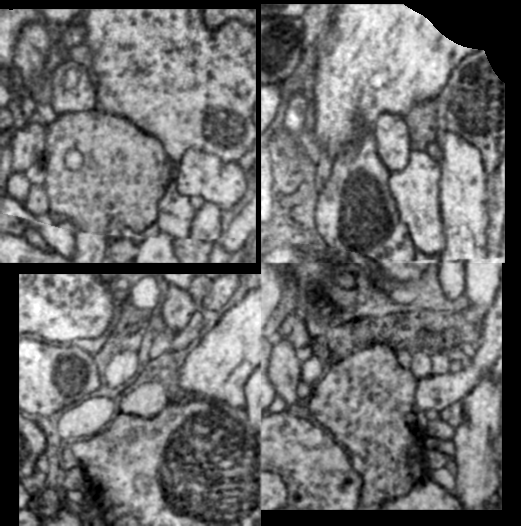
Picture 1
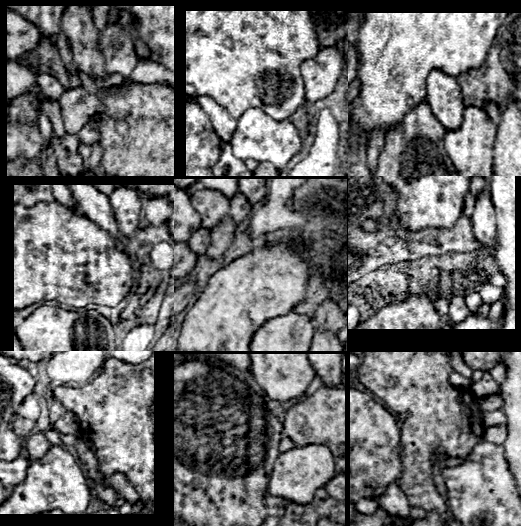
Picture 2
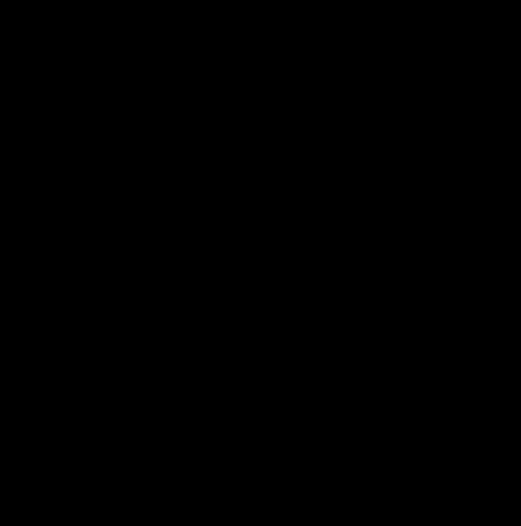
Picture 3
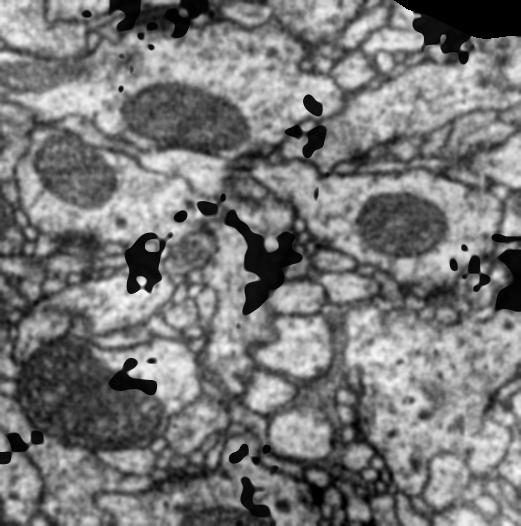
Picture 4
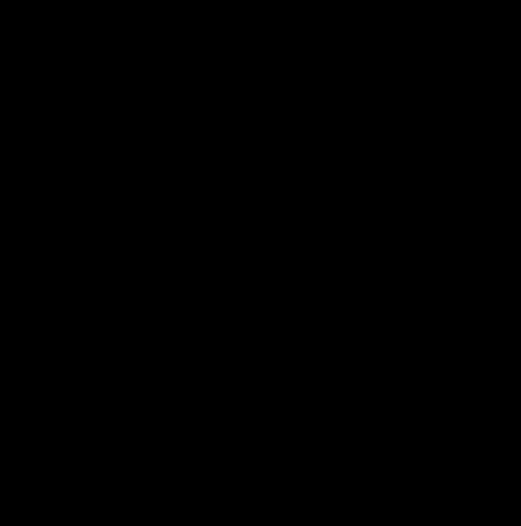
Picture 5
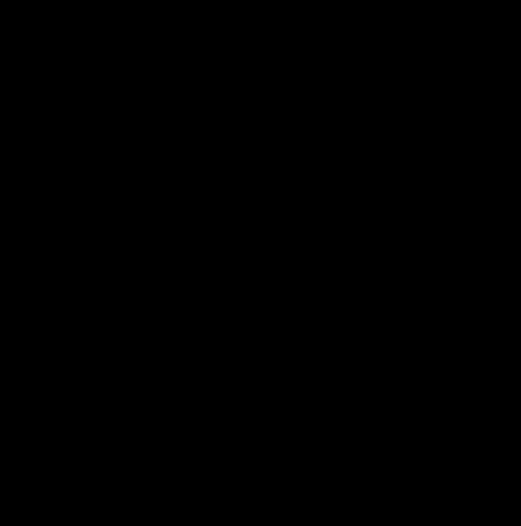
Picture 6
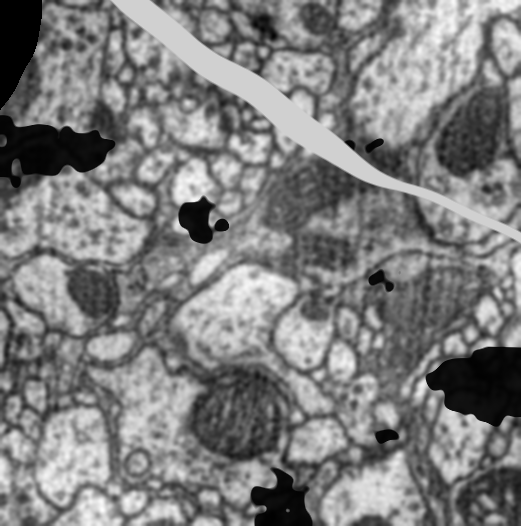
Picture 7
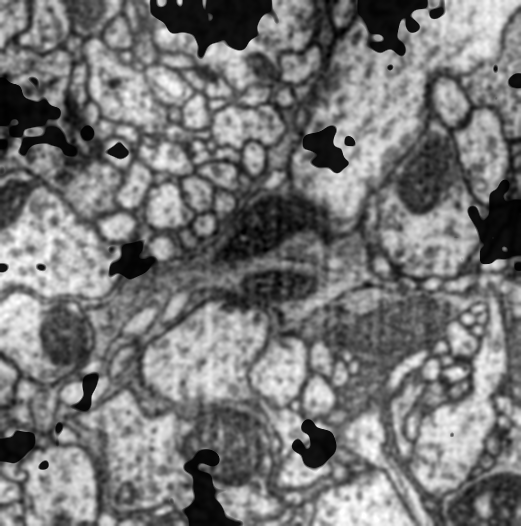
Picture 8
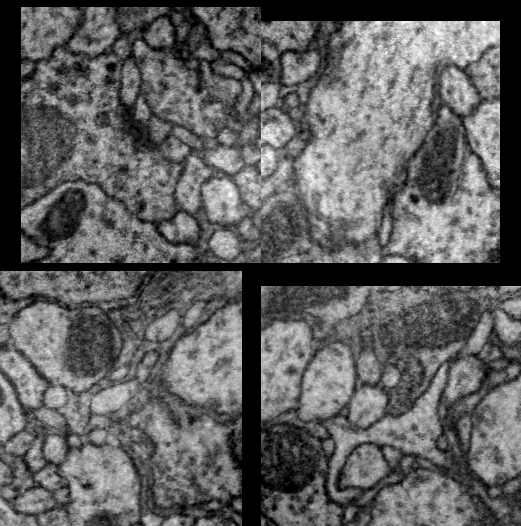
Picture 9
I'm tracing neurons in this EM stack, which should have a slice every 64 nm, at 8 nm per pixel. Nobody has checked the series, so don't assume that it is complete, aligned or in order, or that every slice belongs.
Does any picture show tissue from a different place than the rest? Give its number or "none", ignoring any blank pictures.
4

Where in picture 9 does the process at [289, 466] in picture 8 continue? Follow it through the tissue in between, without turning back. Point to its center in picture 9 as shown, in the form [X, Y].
[365, 468]

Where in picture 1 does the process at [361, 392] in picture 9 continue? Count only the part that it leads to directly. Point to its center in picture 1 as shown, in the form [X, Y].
[285, 371]

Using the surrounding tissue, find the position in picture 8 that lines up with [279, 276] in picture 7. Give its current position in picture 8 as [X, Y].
[254, 305]

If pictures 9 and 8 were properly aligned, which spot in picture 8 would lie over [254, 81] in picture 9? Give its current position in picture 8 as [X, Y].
[206, 87]

